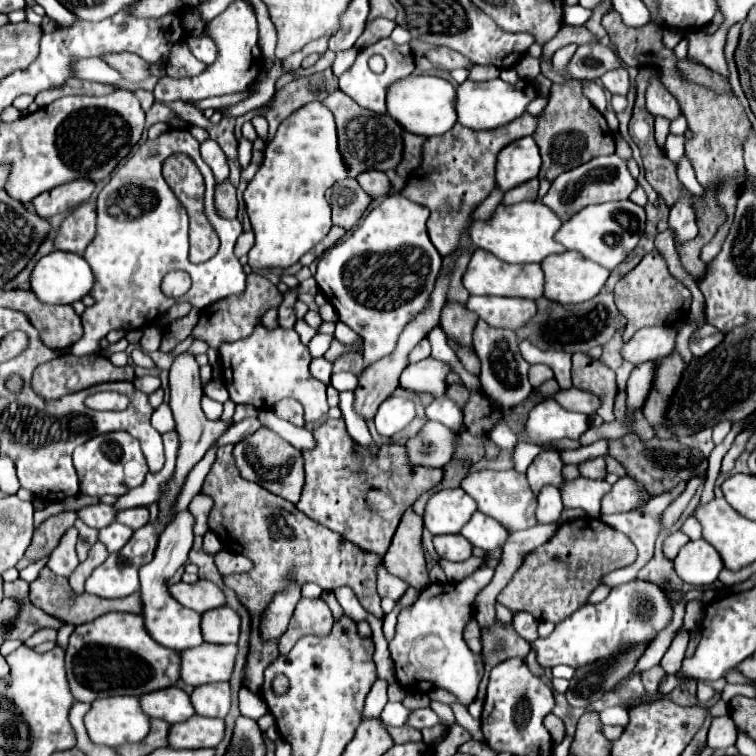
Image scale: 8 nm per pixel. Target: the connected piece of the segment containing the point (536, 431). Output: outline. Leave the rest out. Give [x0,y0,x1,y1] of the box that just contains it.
[527,400,589,442]

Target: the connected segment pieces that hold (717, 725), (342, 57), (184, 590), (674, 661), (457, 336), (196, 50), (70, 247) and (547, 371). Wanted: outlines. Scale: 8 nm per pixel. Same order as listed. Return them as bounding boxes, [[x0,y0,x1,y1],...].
[[709,716,737,748],[333,48,357,74],[169,580,225,614],[661,632,689,674],[441,304,477,348],[185,36,219,66],[55,202,97,254],[529,364,553,386]]

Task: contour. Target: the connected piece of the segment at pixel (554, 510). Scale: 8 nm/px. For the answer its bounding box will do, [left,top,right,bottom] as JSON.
[537,486,563,524]

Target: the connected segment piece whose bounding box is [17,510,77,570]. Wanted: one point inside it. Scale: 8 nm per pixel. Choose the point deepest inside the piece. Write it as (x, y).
(47, 536)

